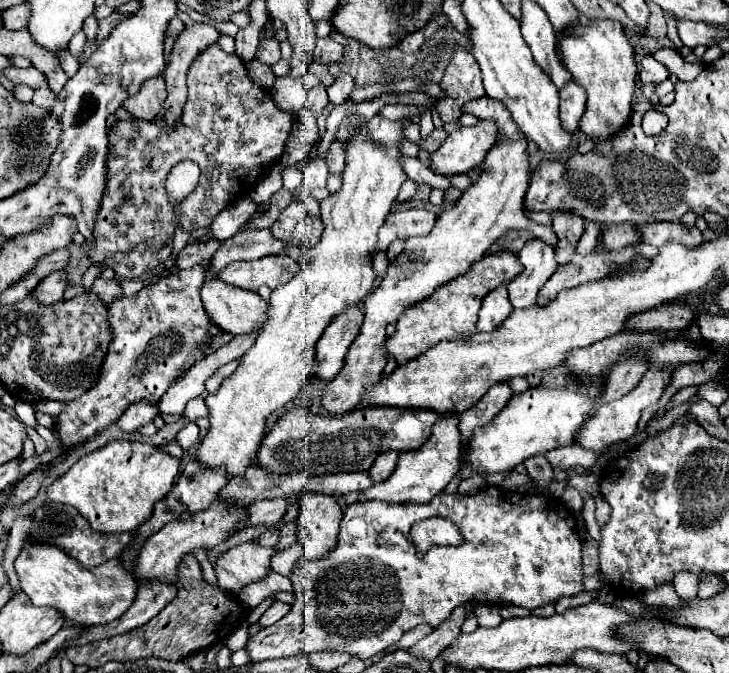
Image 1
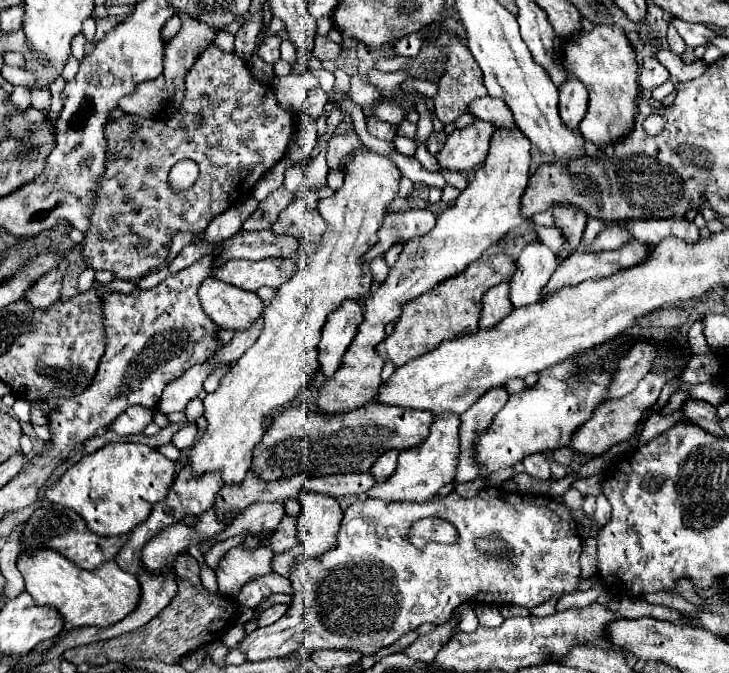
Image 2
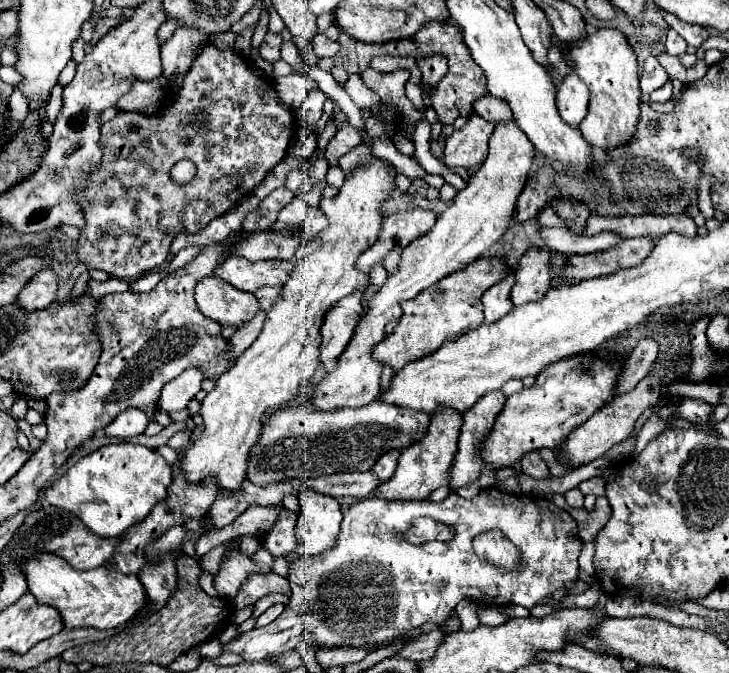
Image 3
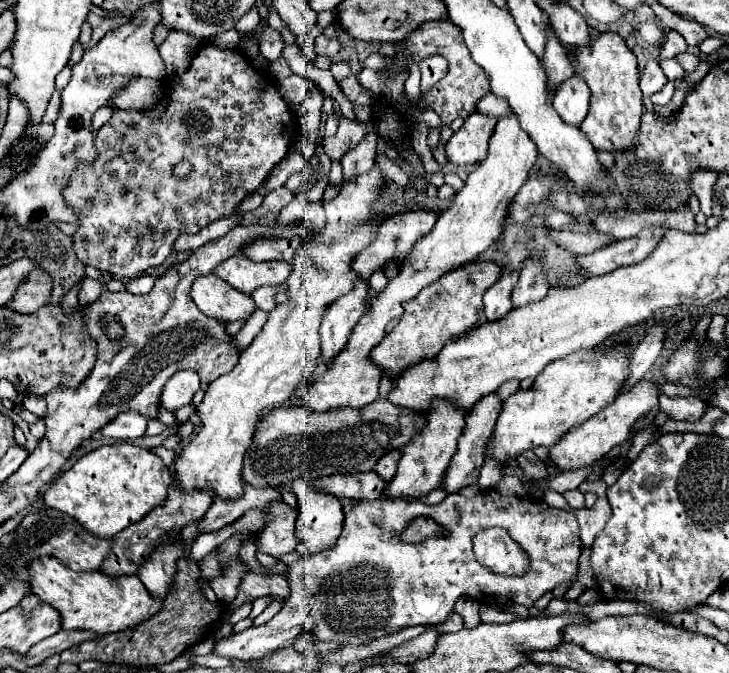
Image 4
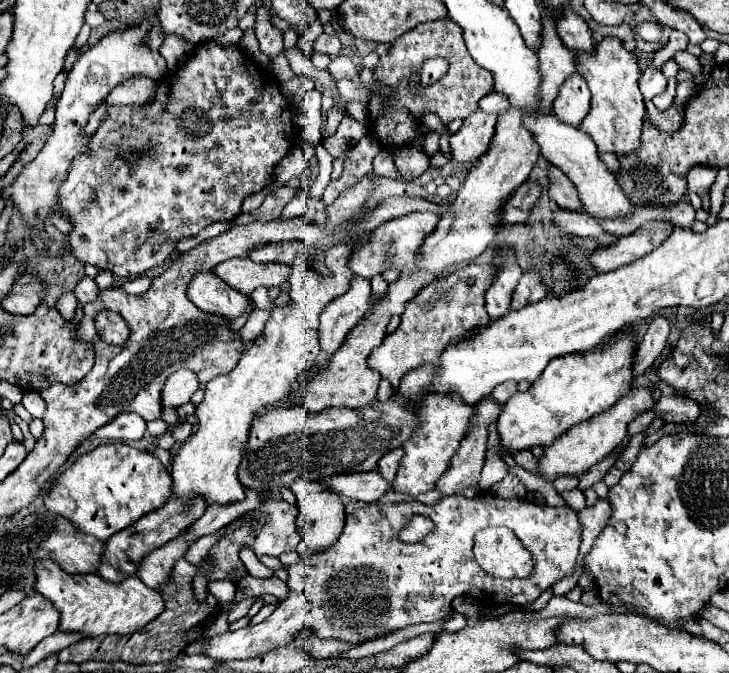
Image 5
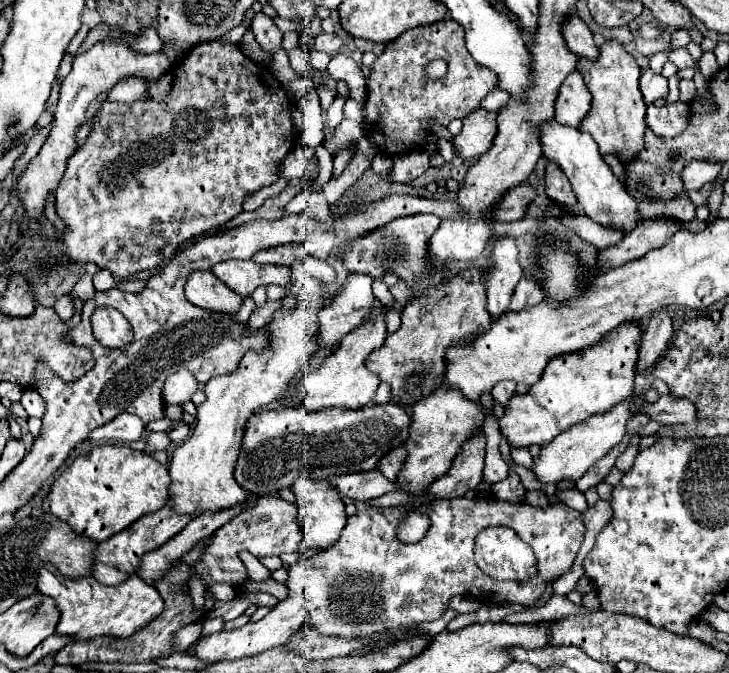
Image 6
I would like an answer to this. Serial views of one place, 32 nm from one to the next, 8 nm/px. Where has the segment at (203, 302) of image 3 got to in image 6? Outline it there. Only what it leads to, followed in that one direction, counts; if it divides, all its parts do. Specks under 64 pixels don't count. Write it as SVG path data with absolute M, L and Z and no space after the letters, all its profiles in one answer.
M210 270L192 272L186 280L184 296L194 306L228 314L236 314L242 304L242 296L222 284Z

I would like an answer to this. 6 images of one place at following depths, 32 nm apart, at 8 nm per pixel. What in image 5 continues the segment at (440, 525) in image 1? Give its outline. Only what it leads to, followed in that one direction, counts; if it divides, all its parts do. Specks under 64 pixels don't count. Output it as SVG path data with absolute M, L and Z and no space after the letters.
M416 514L400 530L400 540L402 542L420 542L430 530L432 530L432 520L422 516L422 514Z

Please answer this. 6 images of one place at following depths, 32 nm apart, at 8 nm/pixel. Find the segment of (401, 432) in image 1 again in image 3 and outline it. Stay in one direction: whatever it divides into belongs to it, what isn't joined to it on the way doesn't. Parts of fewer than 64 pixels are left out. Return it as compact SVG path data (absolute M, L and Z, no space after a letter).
M380 398L362 408L338 412L312 412L304 406L280 408L262 424L260 440L250 448L246 478L256 486L266 486L292 478L312 480L336 472L368 472L384 452L402 450L418 440L430 424L428 418L428 412L396 408Z

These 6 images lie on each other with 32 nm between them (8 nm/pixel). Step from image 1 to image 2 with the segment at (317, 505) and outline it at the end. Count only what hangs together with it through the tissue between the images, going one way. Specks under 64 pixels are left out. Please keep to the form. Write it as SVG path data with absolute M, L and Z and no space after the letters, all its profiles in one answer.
M302 490L298 495L298 500L301 506L300 514L297 517L298 542L304 546L304 556L316 558L336 546L336 536L338 536L340 522L342 522L342 510L340 510L340 504L336 502L336 498L316 494L310 490Z

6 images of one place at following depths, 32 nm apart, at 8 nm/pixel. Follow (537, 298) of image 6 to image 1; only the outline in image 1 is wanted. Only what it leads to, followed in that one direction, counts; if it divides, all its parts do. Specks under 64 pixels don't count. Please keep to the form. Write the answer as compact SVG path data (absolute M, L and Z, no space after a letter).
M534 238L520 250L518 260L524 270L508 284L508 294L514 308L528 308L536 304L536 296L540 286L544 286L544 280L556 272L556 252L552 246Z

